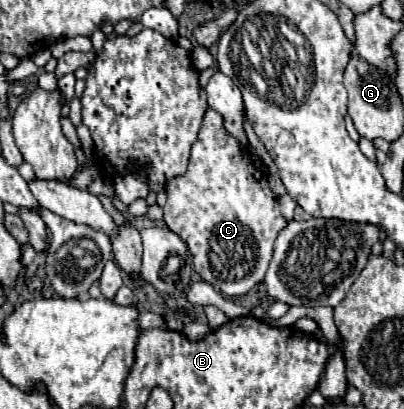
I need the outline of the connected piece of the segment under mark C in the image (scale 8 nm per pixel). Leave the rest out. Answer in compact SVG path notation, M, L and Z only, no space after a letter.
M207 107L205 111L199 137L191 149L187 171L183 175L169 179L165 191L165 223L171 231L175 231L177 235L181 235L181 239L187 241L195 271L201 275L203 281L211 283L215 291L223 293L225 297L239 297L265 279L269 261L273 257L273 243L279 231L285 229L289 221L281 215L281 203L277 195L271 191L267 175L251 159L251 153L245 147L241 147L237 139L229 135L229 131L225 131L221 115L217 115L217 111L213 111L211 107Z

